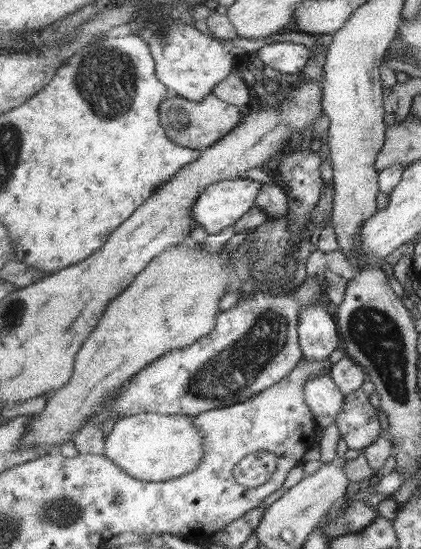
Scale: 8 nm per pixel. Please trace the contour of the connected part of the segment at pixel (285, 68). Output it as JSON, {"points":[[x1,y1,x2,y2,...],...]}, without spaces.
{"points":[[276,42,263,46,256,53,265,66,281,73,302,74,303,67,310,58,310,48,303,44]]}

